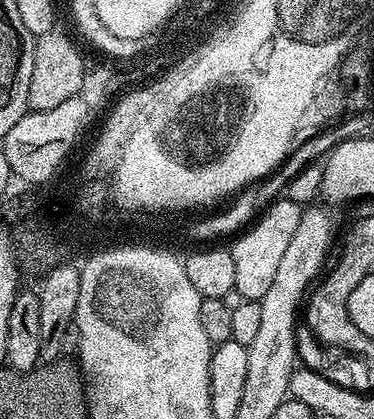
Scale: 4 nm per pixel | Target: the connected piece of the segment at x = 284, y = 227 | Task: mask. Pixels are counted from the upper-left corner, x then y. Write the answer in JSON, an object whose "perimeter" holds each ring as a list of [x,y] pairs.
{"perimeter":[[[280,198],[238,237],[240,240],[235,245],[230,245],[233,271],[237,273],[235,290],[242,294],[244,301],[260,301],[265,290],[269,290],[274,276],[277,275],[281,257],[285,255],[293,233],[297,230],[297,222],[301,222],[302,213],[300,201]]]}

